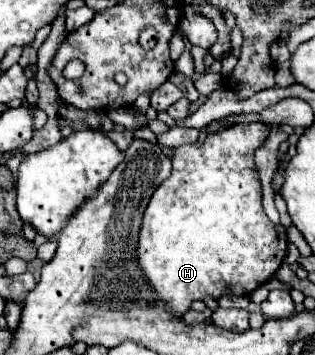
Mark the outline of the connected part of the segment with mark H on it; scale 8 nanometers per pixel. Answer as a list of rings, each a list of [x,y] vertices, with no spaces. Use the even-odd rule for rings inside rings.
[[[242,122],[208,134],[202,146],[186,144],[174,150],[172,174],[156,188],[144,212],[138,240],[140,268],[170,310],[184,314],[194,300],[204,300],[206,294],[214,298],[224,294],[252,294],[280,268],[286,256],[288,236],[284,226],[272,224],[262,210],[262,184],[254,164],[254,152],[264,144],[268,132],[270,128],[262,122]]]

